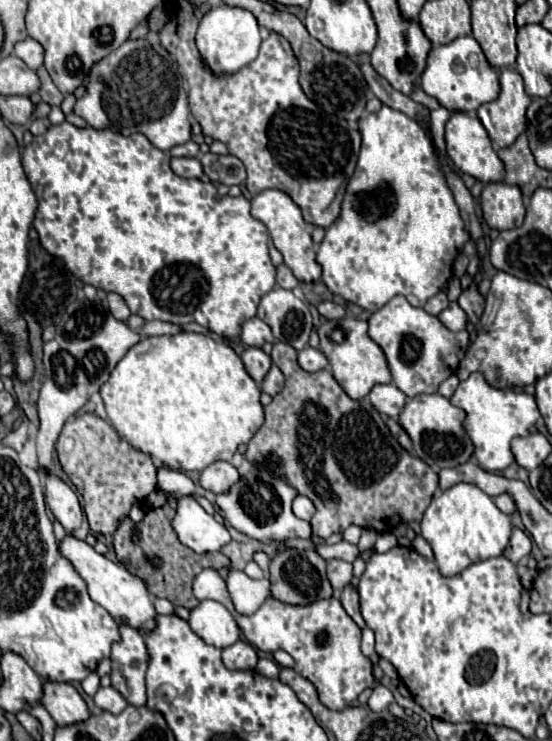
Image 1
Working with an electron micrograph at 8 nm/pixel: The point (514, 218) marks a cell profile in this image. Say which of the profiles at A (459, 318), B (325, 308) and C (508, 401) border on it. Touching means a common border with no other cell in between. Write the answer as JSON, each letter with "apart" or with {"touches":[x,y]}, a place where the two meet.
{"A":"apart","B":"apart","C":"apart"}

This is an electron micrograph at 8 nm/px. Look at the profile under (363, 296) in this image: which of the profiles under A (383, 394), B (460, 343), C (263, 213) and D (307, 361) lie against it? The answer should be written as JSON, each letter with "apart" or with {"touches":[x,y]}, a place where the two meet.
{"A":"apart","B":{"touches":[394,296]},"C":{"touches":[318,263]},"D":"apart"}

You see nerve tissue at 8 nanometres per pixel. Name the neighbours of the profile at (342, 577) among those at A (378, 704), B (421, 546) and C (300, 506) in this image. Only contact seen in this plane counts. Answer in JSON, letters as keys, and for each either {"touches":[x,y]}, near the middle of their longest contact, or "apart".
{"A":"apart","B":"apart","C":"apart"}

